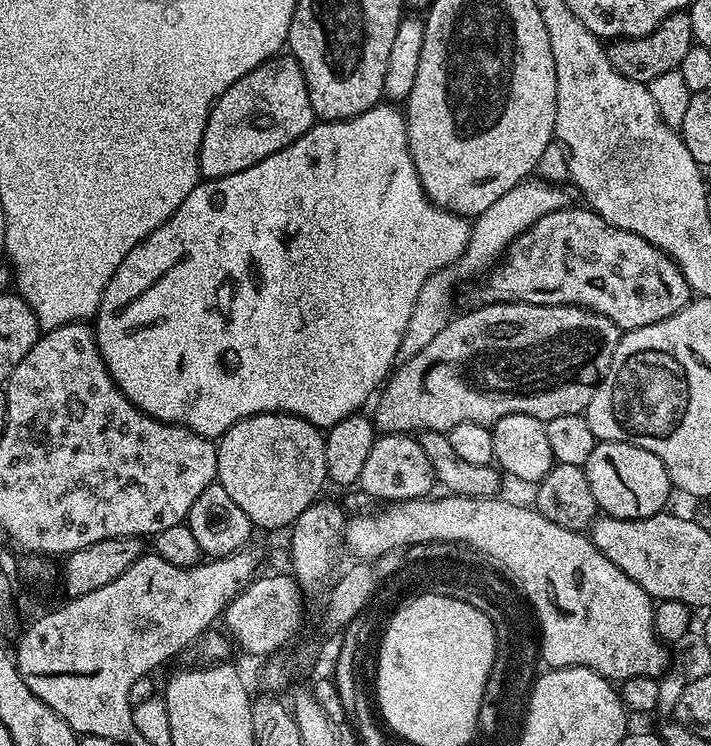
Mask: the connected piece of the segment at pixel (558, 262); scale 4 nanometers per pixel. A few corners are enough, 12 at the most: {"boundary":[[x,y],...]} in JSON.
{"boundary":[[587,206],[538,218],[485,304],[572,304],[621,330],[693,299],[646,238]]}

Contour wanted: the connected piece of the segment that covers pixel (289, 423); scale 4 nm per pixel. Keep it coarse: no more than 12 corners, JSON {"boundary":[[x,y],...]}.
{"boundary":[[259,412],[219,437],[216,479],[257,529],[326,485],[321,429]]}

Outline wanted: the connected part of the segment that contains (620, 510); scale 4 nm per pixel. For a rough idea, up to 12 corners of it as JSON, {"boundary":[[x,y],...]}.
{"boundary":[[597,443],[582,466],[603,515],[665,511],[666,466],[650,450]]}

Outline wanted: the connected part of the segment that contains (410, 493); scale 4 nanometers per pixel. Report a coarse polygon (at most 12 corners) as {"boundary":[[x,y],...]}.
{"boundary":[[379,435],[358,484],[369,499],[425,499],[435,476],[419,439]]}

